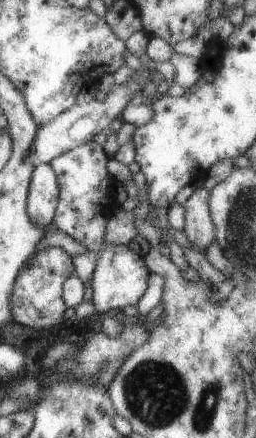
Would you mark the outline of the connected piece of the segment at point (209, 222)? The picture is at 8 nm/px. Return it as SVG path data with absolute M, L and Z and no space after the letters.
M204 186L196 188L184 203L186 234L191 245L199 250L206 250L215 241L215 225L210 213L209 197L211 191Z

